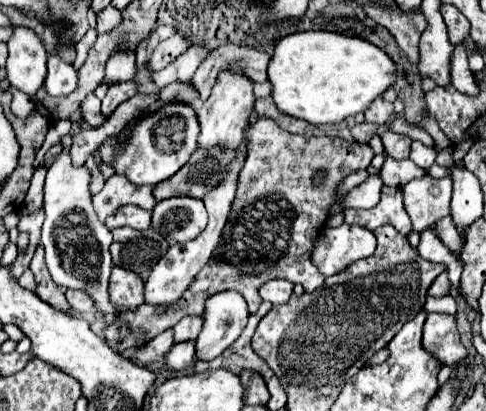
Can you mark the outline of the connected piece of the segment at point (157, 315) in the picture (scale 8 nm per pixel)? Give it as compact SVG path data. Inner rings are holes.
M257 119L249 129L247 161L239 177L239 189L231 205L229 221L223 229L223 239L219 241L213 257L175 305L165 309L141 305L137 311L121 311L119 319L103 331L105 341L115 347L117 353L143 345L165 329L177 325L181 317L201 315L205 299L227 289L239 291L253 315L261 301L257 291L269 279L301 283L307 293L321 287L325 277L311 263L313 241L317 241L325 227L339 183L355 171L367 169L371 159L373 151L369 145L349 143L337 137L291 135L271 119ZM321 171L325 177L315 185L313 177ZM123 325L129 327L127 335L119 333Z

